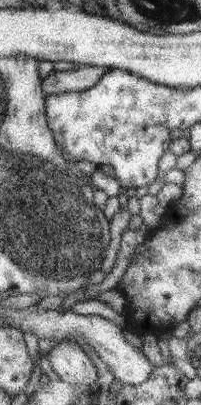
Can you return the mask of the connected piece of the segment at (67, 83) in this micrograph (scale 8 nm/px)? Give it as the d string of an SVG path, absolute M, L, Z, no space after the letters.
M81 65L77 71L55 71L43 79L43 91L46 95L57 95L68 91L83 92L94 87L102 79L108 68Z

